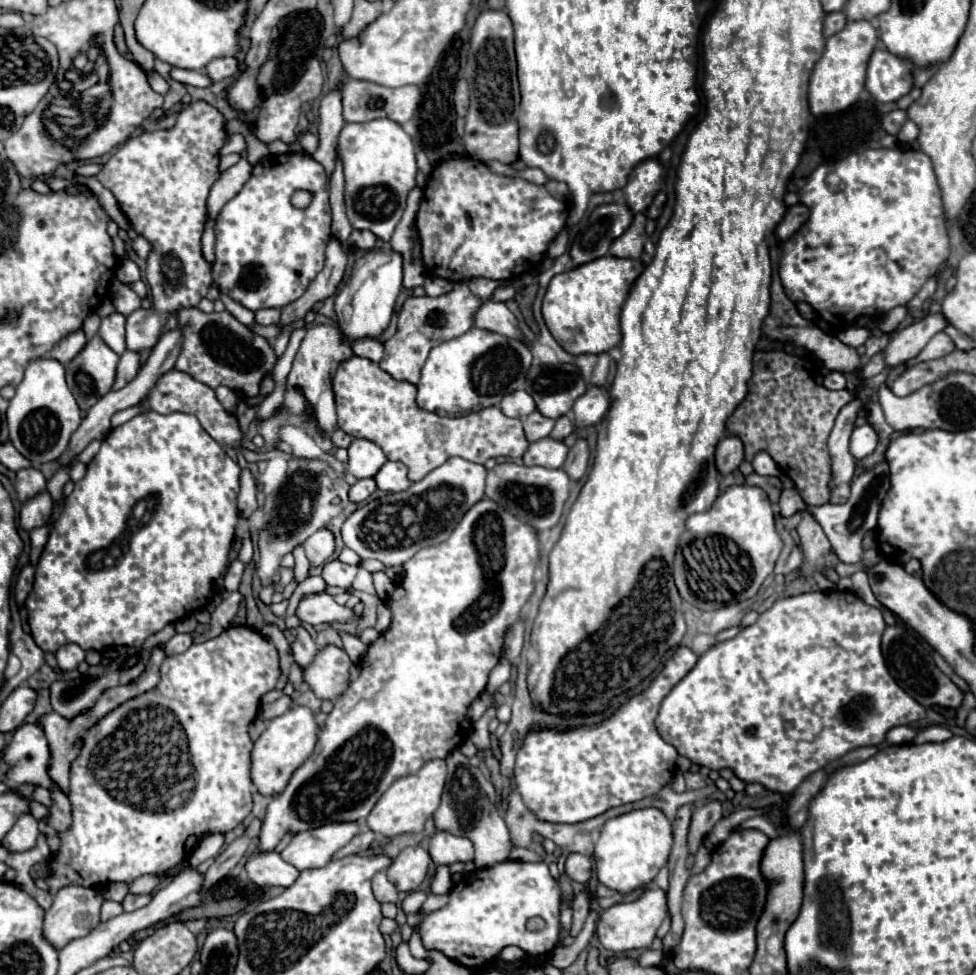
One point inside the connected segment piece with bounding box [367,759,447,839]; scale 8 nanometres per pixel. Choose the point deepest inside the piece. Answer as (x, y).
(403, 809)

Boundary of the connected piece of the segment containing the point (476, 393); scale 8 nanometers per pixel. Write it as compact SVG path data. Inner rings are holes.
M471 327L465 335L431 349L417 383L417 407L447 417L459 417L485 407L499 407L507 393L525 387L529 367L531 349L523 341Z

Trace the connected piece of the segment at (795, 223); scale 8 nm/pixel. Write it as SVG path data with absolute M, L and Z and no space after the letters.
M801 203L789 207L785 219L783 219L781 225L777 227L777 237L779 237L781 241L789 239L789 237L791 237L807 219L809 219L809 207L801 205Z

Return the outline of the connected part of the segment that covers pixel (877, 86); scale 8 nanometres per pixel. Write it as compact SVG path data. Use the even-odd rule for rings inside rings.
M875 49L867 69L867 91L881 103L897 101L913 89L909 61L893 57L887 49Z

